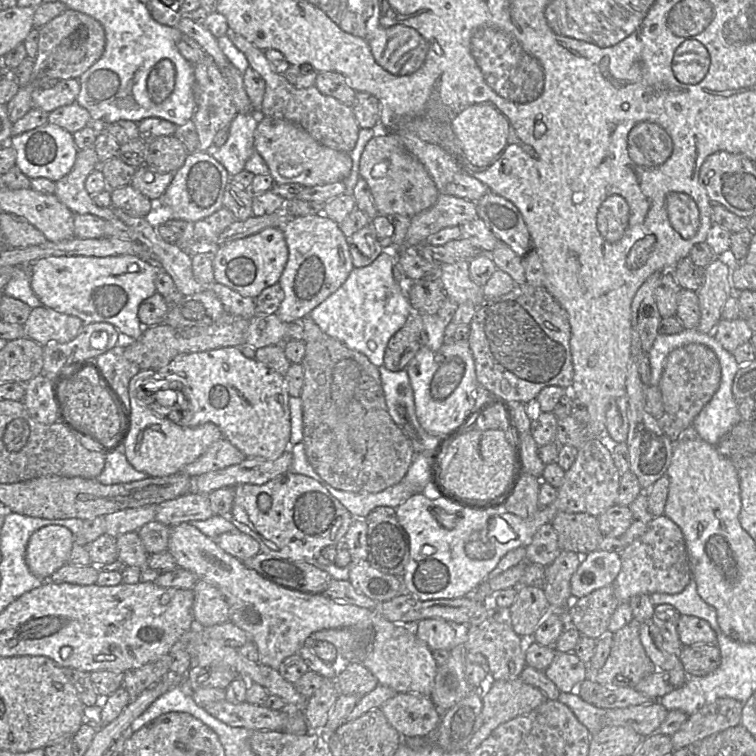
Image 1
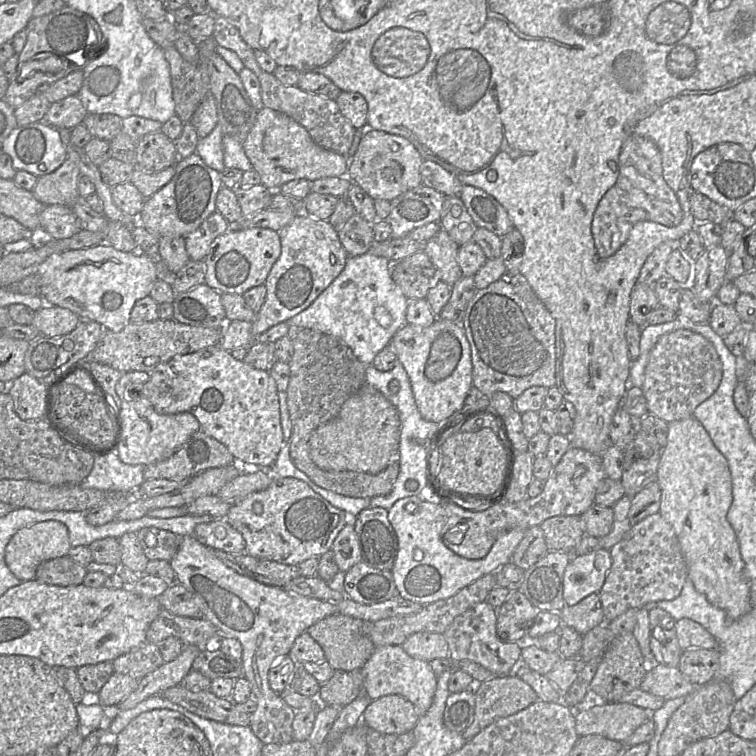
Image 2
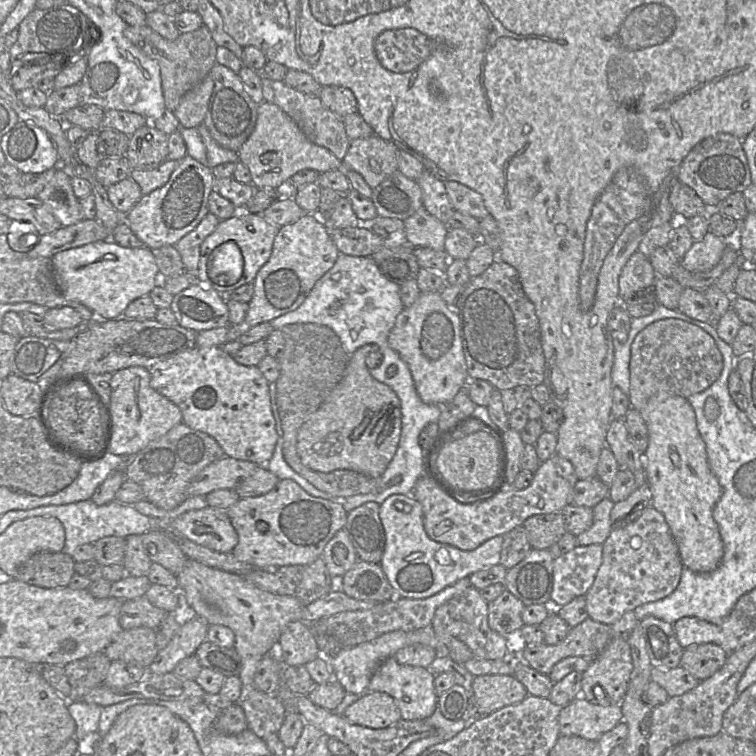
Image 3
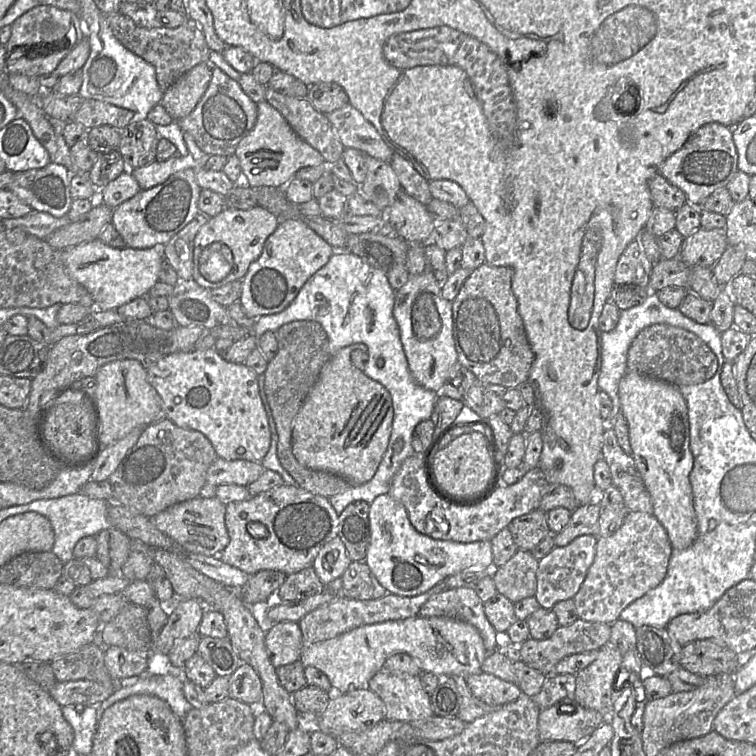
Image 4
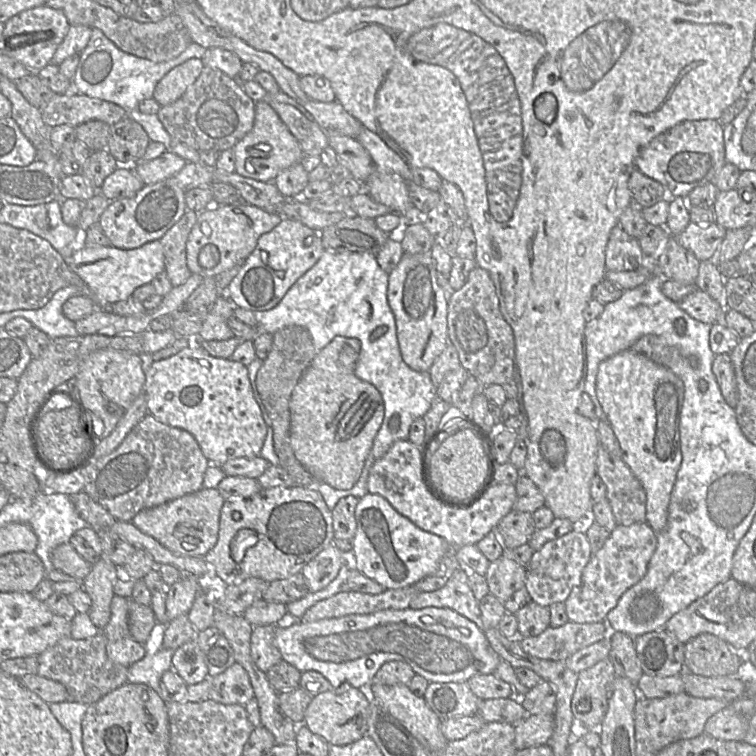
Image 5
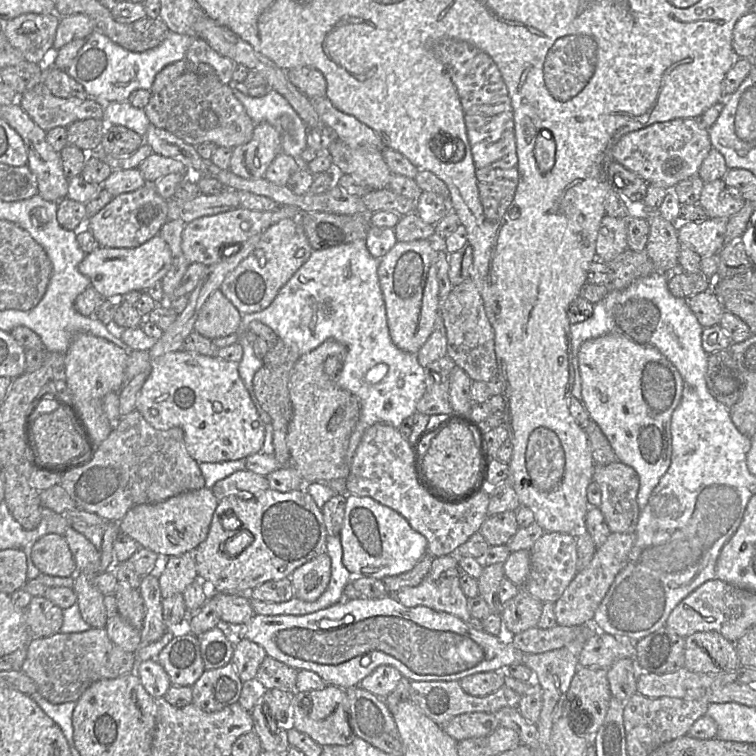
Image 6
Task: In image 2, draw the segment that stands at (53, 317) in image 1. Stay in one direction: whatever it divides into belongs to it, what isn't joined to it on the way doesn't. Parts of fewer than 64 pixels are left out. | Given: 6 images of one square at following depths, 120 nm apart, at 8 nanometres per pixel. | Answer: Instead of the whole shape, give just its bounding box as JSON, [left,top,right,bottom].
[32,304,81,337]

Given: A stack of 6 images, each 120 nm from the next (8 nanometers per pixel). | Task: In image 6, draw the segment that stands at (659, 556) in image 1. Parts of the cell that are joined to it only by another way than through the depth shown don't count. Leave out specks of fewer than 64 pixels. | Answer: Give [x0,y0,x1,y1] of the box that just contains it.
[554,533,634,626]

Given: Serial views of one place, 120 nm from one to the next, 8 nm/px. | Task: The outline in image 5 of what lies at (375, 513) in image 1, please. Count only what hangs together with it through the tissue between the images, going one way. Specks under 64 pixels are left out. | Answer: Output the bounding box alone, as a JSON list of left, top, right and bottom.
[332,495,359,553]

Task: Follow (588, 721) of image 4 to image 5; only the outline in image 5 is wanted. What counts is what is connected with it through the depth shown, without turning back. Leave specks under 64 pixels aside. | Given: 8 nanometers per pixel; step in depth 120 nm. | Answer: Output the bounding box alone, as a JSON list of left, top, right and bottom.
[514,714,554,750]

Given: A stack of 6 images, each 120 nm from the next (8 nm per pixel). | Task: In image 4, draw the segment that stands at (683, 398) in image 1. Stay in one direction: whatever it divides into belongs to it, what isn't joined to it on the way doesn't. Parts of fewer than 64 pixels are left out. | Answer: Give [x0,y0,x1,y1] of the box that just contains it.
[627,324,718,387]

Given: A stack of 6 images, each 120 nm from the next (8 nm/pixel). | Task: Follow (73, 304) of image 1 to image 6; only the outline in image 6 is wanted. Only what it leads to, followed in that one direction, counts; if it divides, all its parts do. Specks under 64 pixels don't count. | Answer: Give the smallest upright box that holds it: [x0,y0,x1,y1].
[78,234,171,299]

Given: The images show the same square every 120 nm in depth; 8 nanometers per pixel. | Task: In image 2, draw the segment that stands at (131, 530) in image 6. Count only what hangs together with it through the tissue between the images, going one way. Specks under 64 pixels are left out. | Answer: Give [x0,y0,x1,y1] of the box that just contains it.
[193,518,246,553]

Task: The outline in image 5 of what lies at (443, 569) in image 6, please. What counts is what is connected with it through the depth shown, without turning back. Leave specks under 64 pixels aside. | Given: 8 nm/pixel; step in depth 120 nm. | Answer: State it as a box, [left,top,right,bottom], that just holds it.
[409,570,485,631]

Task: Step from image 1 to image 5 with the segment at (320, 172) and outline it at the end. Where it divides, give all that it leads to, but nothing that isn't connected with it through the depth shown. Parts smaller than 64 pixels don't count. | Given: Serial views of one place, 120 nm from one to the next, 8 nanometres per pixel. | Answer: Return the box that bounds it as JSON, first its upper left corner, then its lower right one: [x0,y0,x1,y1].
[233,101,304,182]

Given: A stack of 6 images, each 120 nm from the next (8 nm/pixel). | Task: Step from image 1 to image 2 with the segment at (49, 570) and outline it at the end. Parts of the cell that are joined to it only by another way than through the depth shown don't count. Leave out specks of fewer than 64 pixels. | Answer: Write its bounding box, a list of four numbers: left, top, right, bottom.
[5,520,71,581]

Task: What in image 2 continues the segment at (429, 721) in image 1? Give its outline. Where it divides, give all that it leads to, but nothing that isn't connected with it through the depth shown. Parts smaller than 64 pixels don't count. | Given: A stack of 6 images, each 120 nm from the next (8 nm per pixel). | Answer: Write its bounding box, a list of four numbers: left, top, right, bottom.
[361,694,420,734]

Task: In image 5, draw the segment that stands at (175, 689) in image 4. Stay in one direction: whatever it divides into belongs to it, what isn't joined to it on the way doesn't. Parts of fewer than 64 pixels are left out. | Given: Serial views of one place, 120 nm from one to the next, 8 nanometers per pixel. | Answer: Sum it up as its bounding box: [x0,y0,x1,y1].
[127,648,174,696]

